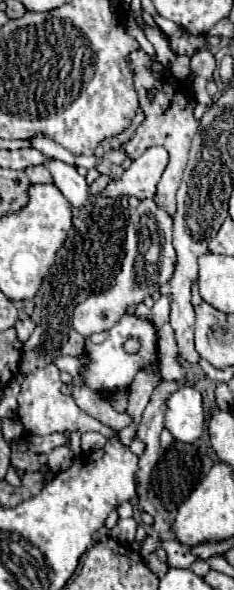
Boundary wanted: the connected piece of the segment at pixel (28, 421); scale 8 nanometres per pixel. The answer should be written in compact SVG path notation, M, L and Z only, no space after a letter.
M49 363L45 367L39 367L37 371L31 371L23 385L21 385L21 393L19 393L19 409L17 409L17 417L19 421L23 423L25 431L31 433L31 435L49 435L49 433L62 432L70 433L73 431L81 431L85 433L88 431L99 431L103 433L105 437L111 437L115 435L113 429L101 425L97 419L93 419L91 415L87 415L85 411L81 411L73 397L69 395L63 395L61 393L61 379L59 379L59 369Z

